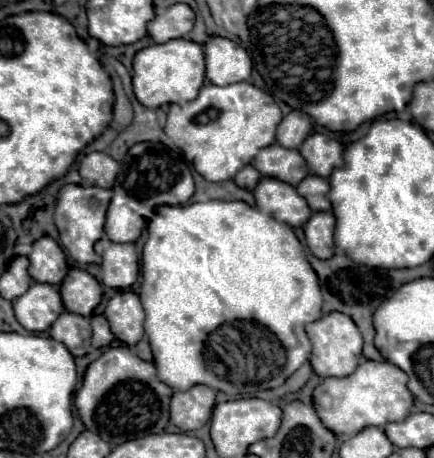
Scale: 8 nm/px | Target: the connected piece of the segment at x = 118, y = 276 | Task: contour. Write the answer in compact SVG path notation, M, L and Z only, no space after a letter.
M101 238L101 242L95 244L97 254L101 254L103 264L103 284L109 288L125 290L129 288L139 274L137 264L137 252L133 244L117 244L109 238Z

